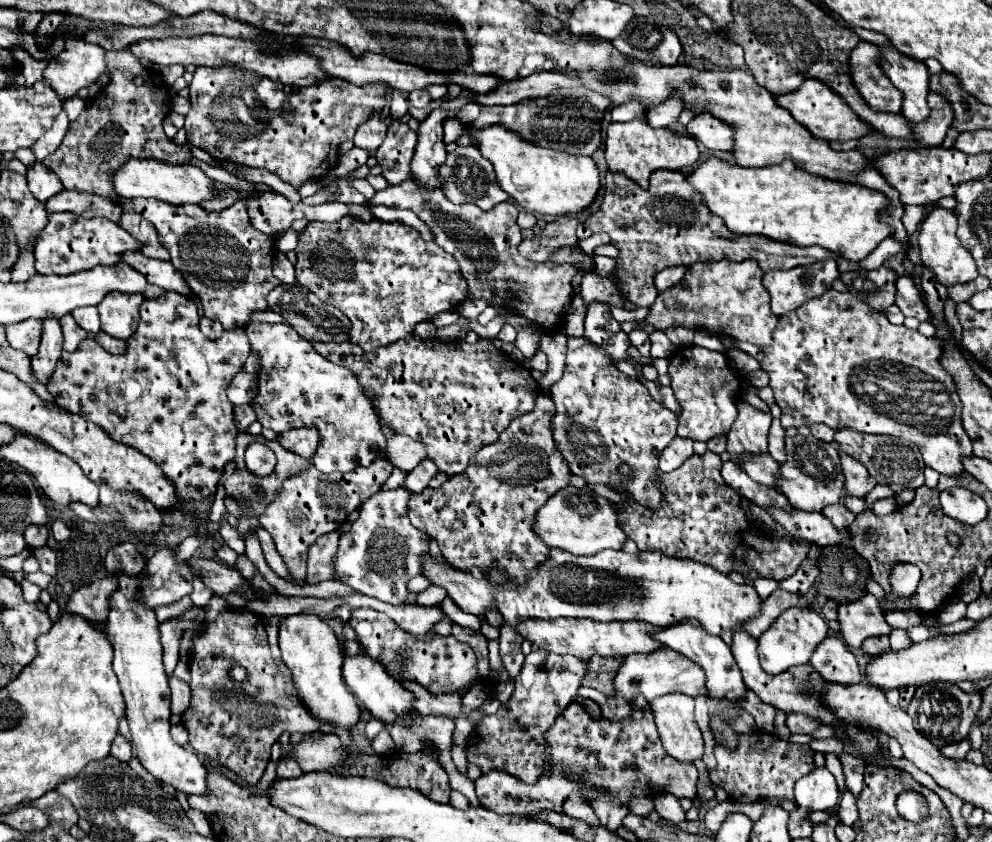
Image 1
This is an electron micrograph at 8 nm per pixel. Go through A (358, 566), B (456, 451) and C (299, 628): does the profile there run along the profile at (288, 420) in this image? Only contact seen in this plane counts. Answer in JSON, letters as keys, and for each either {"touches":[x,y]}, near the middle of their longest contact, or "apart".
{"A":"apart","B":{"touches":[351,374]},"C":"apart"}

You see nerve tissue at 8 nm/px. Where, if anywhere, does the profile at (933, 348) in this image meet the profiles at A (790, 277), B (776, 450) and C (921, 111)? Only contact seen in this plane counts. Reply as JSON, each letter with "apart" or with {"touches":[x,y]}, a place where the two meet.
{"A":{"touches":[804,302]},"B":{"touches":[781,424]},"C":"apart"}

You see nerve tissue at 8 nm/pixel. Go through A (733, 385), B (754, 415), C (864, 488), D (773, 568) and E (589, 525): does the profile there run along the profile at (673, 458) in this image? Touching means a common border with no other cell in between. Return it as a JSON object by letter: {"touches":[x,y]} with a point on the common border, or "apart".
{"A":{"touches":[685,438]},"B":"apart","C":"apart","D":{"touches":[678,466]},"E":"apart"}

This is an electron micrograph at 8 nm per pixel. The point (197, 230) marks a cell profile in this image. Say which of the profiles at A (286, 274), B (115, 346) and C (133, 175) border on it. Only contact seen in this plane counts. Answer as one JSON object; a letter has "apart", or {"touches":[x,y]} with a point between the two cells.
{"A":{"touches":[272,270]},"B":"apart","C":{"touches":[159,200]}}

